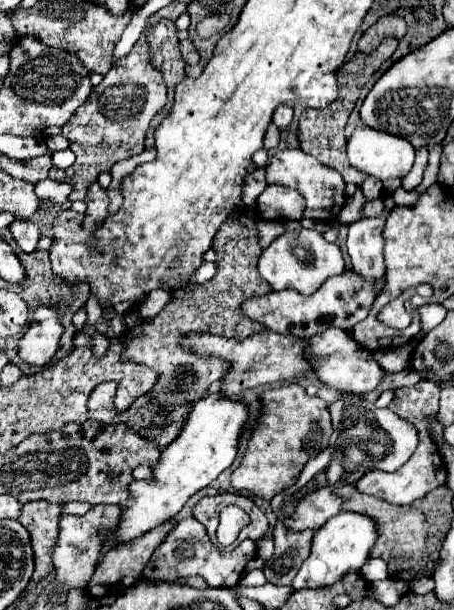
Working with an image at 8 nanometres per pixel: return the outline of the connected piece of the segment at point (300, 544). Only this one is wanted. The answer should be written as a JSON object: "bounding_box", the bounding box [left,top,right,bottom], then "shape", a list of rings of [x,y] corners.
{"bounding_box":[264,522,316,586],"shape":[[[276,522],[274,526],[274,558],[272,564],[264,564],[264,574],[270,584],[290,586],[298,574],[302,562],[308,558],[316,530],[290,532],[286,526]]]}

